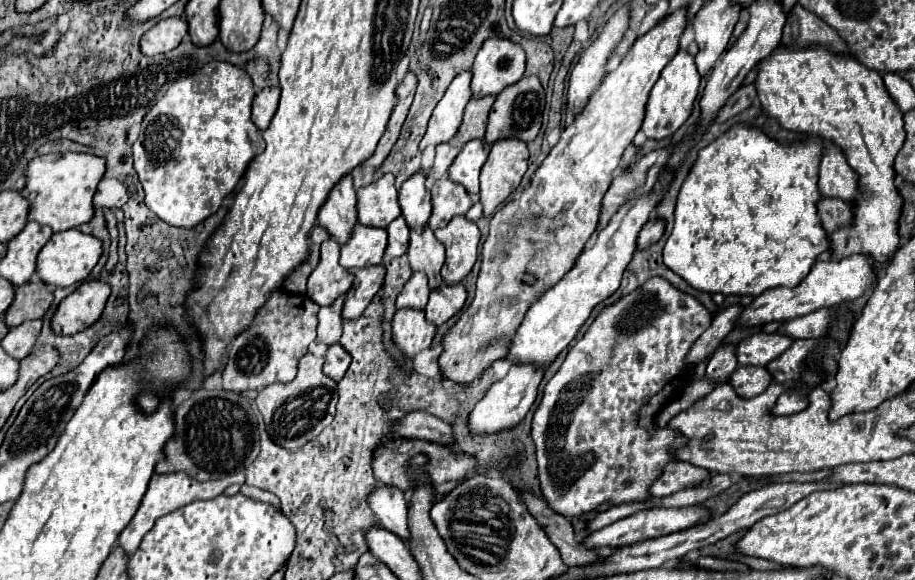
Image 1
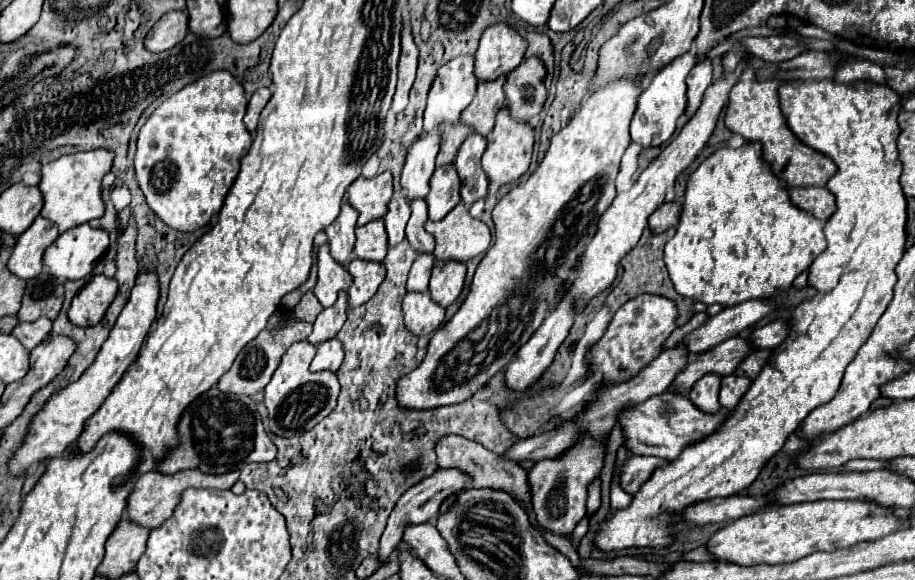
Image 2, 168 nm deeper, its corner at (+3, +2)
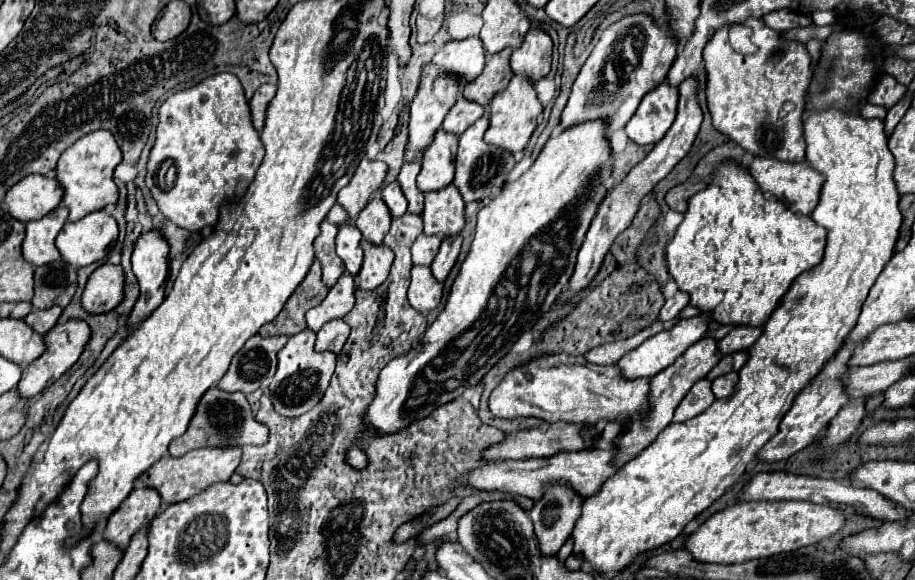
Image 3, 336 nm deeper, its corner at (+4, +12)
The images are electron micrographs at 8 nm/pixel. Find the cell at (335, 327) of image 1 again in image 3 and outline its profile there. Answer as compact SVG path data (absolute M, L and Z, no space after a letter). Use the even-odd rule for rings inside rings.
M343 273L339 277L339 281L329 289L329 295L321 301L321 305L313 307L307 313L307 327L311 331L319 331L327 321L345 317L353 309L353 305L355 305L353 291L355 291L353 275Z

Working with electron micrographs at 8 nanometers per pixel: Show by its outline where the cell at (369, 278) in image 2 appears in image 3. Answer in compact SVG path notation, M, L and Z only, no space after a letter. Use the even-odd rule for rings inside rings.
M363 239L363 251L365 251L365 259L363 259L363 267L357 275L357 283L361 289L377 289L389 275L389 267L393 263L393 251L387 245L377 245L373 247L373 243Z

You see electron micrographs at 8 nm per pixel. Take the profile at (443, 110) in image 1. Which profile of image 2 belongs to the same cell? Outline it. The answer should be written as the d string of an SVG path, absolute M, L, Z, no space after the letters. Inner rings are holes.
M472 55L456 57L452 61L448 61L446 65L442 65L438 69L438 75L432 83L430 93L428 93L428 105L424 111L424 129L430 131L430 129L446 125L446 123L450 123L450 125L458 123L460 113L470 105L470 101L474 97L476 85L478 85L478 79L474 75L474 57Z

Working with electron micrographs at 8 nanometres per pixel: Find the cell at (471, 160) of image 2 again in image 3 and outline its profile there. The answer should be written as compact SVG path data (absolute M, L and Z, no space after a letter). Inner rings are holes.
M481 117L459 139L459 149L457 149L457 157L455 157L457 171L455 171L453 185L459 189L459 193L461 193L465 203L489 201L491 191L495 187L503 187L505 185L507 175L511 173L511 169L517 163L517 159L515 159L515 155L511 151L501 151L501 147L489 147L483 141L483 135L485 135L487 127L489 127L489 119Z

